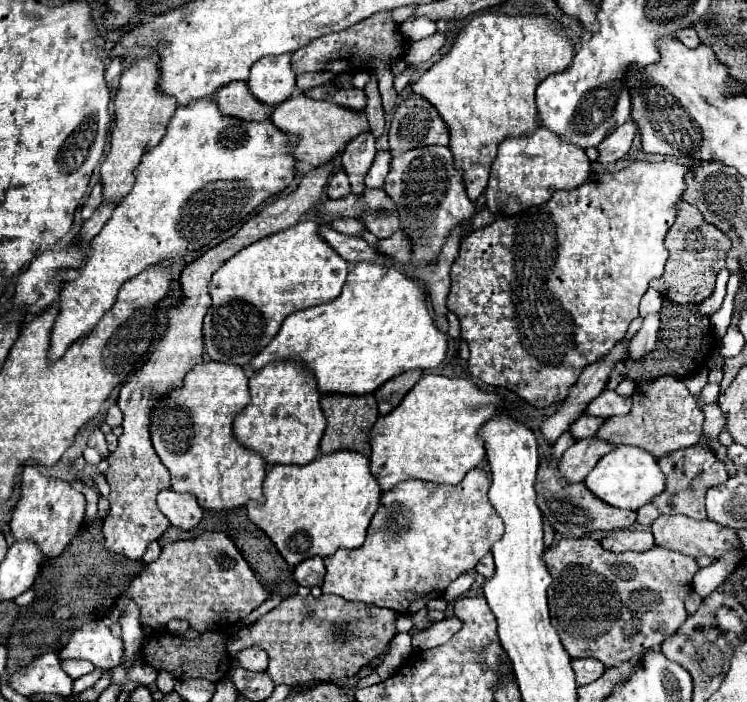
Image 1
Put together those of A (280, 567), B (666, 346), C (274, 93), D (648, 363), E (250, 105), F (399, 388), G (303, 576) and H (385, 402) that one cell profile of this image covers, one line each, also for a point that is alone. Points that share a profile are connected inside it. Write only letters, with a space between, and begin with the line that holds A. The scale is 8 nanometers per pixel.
A
B D
C
E
F H
G

